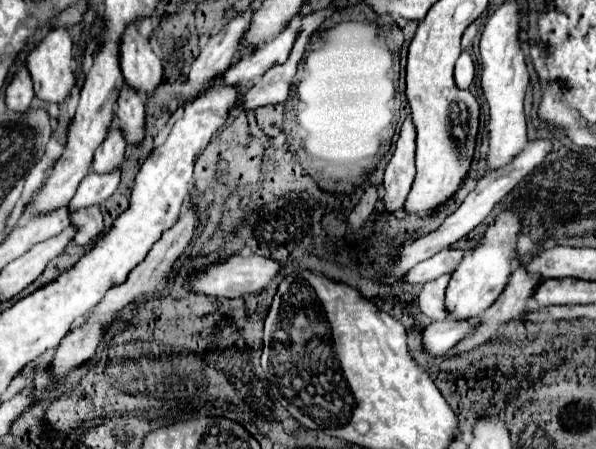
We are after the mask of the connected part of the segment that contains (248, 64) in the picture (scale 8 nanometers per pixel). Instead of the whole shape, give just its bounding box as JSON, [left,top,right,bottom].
[223,22,301,86]

